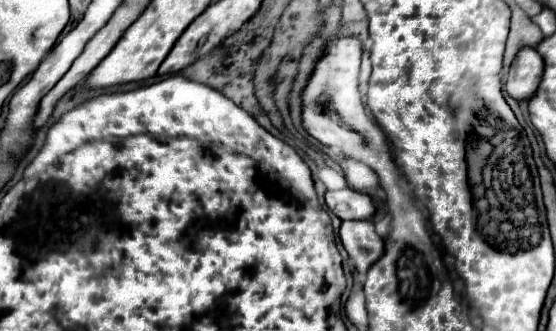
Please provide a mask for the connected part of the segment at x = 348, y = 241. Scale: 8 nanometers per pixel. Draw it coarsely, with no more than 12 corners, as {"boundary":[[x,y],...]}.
{"boundary":[[342,221],[340,239],[360,275],[384,253],[372,221]]}

